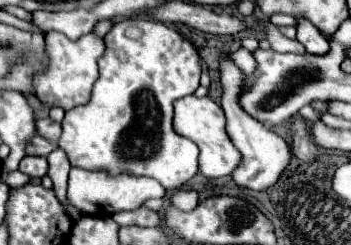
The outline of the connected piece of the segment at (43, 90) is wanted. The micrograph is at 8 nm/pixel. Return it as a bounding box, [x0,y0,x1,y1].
[34,31,104,111]

